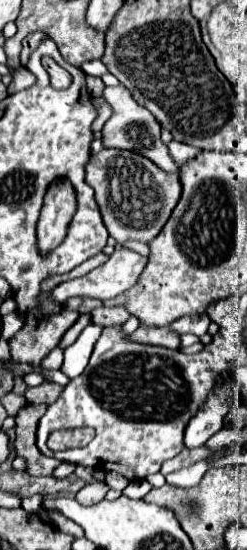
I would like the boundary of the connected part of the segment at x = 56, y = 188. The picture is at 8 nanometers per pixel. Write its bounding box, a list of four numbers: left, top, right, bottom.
[37,180,75,254]

